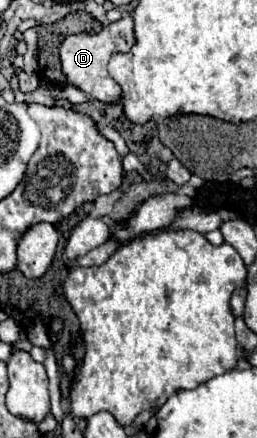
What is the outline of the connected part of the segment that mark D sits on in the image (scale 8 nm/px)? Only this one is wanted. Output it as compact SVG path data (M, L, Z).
M125 16L109 26L105 26L97 34L71 34L65 36L59 44L59 58L61 58L61 72L69 84L81 88L87 96L93 96L101 102L119 102L121 86L109 76L107 62L113 52L127 52L133 46L133 18Z

